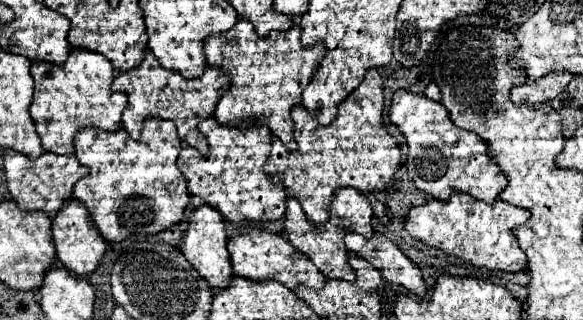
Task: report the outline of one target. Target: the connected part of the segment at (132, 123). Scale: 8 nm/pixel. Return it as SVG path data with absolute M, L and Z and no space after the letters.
M145 49L145 59L137 67L129 69L127 73L119 73L115 77L111 89L123 91L129 97L129 103L123 111L123 127L129 131L129 135L133 139L139 139L143 119L161 117L161 119L169 119L175 123L179 137L187 145L193 145L199 153L205 153L207 141L199 133L197 125L201 119L205 119L205 117L209 117L209 113L213 113L217 97L219 97L219 89L225 87L225 81L229 81L229 73L225 73L225 69L217 69L215 65L207 65L205 73L199 79L185 79L177 71L163 69L157 63L157 59L153 57L153 53L149 49Z

